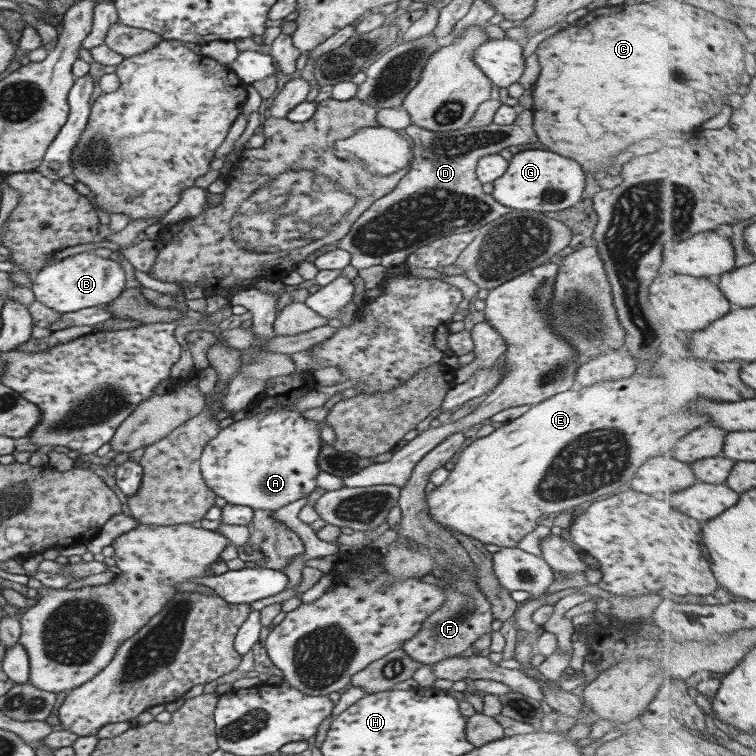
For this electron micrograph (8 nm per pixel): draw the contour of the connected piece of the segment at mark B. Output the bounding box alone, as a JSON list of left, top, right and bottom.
[29,253,125,314]

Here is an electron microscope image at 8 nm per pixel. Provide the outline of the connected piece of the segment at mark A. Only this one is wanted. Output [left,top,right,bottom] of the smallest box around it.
[198,349,322,511]

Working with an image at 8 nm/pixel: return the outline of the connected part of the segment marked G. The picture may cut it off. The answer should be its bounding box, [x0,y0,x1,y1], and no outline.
[491,149,585,212]

